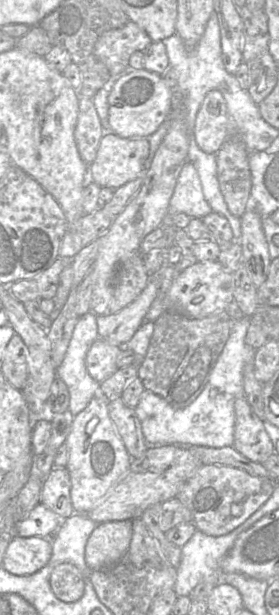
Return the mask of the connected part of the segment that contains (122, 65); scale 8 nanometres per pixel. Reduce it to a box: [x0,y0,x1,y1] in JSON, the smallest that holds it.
[94,20,151,78]

